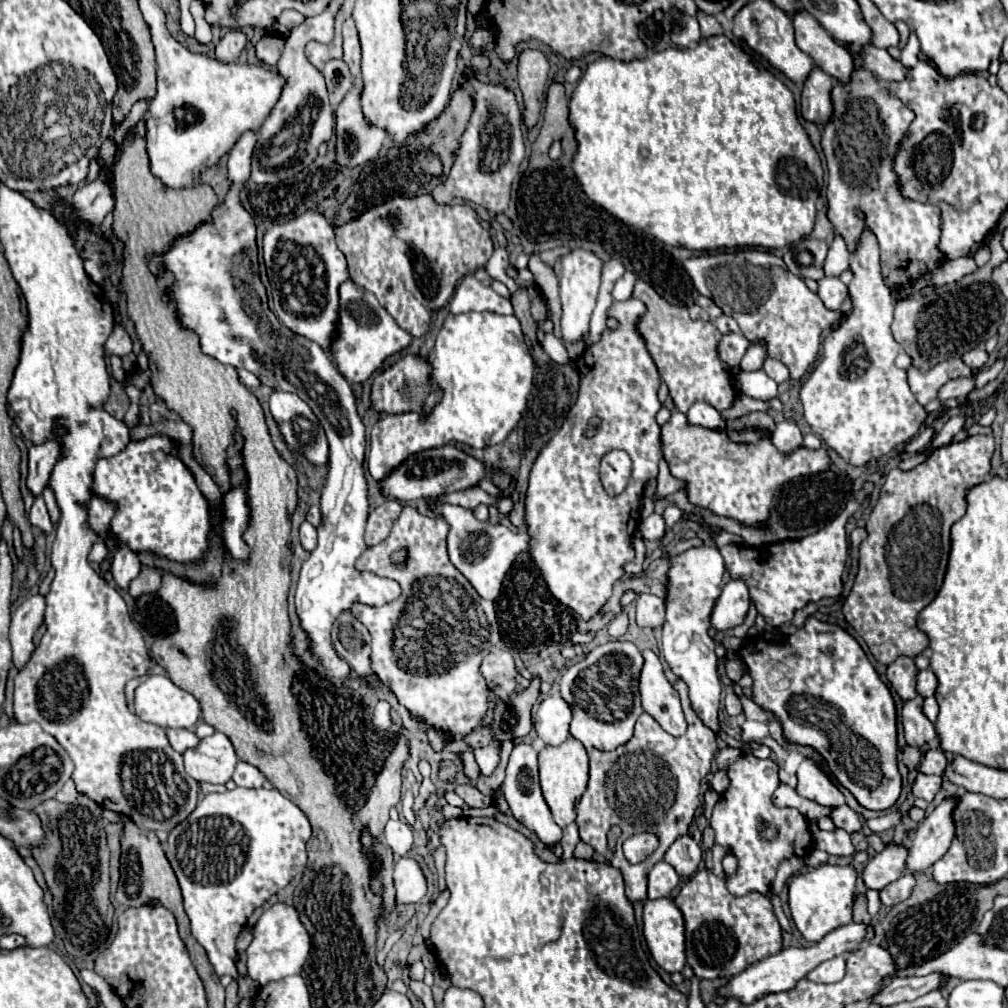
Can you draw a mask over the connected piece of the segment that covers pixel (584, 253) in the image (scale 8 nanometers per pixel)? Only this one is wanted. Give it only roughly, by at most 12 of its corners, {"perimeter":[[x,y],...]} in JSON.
{"perimeter":[[588,250],[562,256],[560,330],[588,332],[602,260]]}

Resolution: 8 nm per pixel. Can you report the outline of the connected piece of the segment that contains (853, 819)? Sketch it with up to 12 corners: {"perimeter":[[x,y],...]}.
{"perimeter":[[848,806],[834,808],[828,818],[846,832],[858,832],[860,820]]}

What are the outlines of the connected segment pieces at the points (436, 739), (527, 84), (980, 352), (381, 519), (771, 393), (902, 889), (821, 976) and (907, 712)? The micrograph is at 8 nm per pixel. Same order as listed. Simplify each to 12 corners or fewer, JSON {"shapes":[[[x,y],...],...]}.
{"shapes":[[[426,726],[426,736],[436,752],[444,746],[442,732]],[[524,50],[518,82],[524,124],[538,122],[548,80],[540,50]],[[974,348],[962,356],[970,368],[982,368],[990,354],[984,348]],[[386,500],[368,516],[366,544],[388,536],[401,505]],[[762,370],[740,372],[742,394],[778,398],[778,384]],[[904,874],[880,892],[884,906],[908,900],[916,880]],[[844,956],[826,960],[808,974],[814,982],[832,984],[846,972]],[[924,698],[902,706],[904,738],[922,746],[936,738],[934,724],[922,714]]]}

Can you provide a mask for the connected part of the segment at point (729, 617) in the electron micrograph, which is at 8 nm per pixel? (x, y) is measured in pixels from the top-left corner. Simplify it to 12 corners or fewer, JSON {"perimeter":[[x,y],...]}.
{"perimeter":[[730,578],[714,604],[710,622],[728,630],[746,618],[748,586]]}

